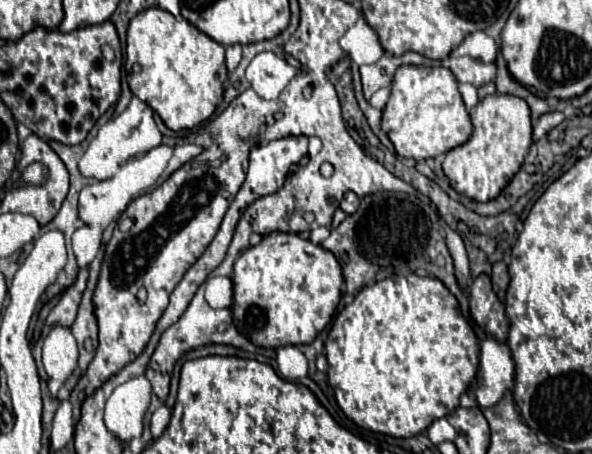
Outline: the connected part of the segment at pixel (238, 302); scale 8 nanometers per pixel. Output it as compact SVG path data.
M271 232L235 260L231 306L235 326L255 346L263 348L311 344L331 322L341 300L341 286L343 270L329 250L299 234Z

